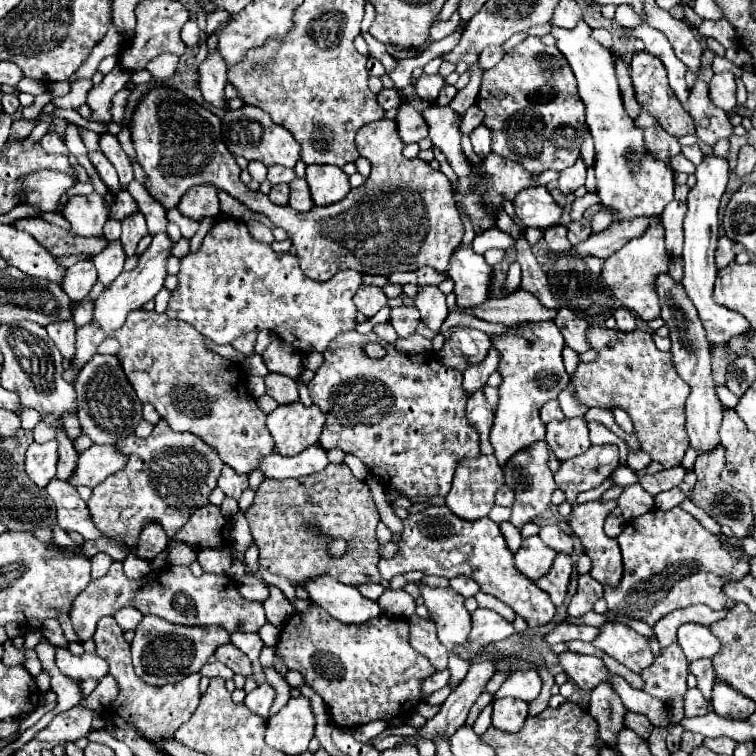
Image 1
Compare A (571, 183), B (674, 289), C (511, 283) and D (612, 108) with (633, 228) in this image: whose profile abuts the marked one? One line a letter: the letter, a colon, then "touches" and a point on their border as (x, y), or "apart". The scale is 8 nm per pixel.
A: apart
B: apart
C: apart
D: touches (637, 216)

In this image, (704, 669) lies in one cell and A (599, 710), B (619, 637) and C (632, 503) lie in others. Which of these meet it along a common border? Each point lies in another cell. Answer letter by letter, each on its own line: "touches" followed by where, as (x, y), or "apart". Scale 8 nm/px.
A: apart
B: apart
C: apart

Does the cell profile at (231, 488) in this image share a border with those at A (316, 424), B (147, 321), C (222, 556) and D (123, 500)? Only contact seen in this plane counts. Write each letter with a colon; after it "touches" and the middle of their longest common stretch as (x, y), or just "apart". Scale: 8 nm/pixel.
A: apart
B: touches (234, 470)
C: apart
D: touches (219, 475)

